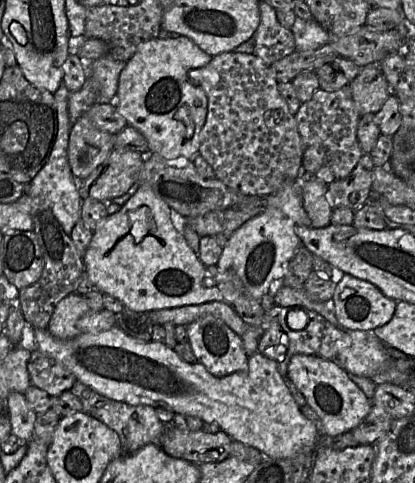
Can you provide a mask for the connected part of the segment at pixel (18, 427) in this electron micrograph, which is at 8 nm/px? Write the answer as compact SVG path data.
M11 392L5 402L11 423L11 434L27 443L34 437L37 413L30 407L23 393Z

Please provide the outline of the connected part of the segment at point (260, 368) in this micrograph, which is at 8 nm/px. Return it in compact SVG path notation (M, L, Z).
M113 326L109 330L102 331L99 333L85 333L68 340L61 340L52 336L47 329L34 329L34 338L35 338L35 349L46 354L47 356L55 359L60 364L62 364L67 370L72 372L77 380L81 381L85 385L96 390L101 395L104 395L110 399L125 402L133 406L138 405L149 405L153 407L163 407L169 409L177 414L190 415L200 418L205 423L217 423L222 431L227 433L232 440L240 441L246 445L249 445L253 448L259 450L264 456L271 459L284 459L290 458L300 453L303 449L309 448L312 446L316 439L319 436L319 431L316 426L308 420L302 413L301 407L296 403L293 398L287 383L286 378L284 379L279 370L278 364L272 359L265 357L263 354L258 351L255 352L248 359L247 369L244 371L238 371L231 373L224 377L216 377L212 375L206 367L199 363L188 363L180 358L180 356L174 351L174 349L169 348L164 343L158 341L143 341L135 339L127 335L122 329L117 326Z

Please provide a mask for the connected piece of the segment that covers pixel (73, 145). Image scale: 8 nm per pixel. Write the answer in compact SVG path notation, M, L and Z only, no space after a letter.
M83 114L70 129L68 160L72 174L81 180L88 178L113 148L113 135L96 128Z

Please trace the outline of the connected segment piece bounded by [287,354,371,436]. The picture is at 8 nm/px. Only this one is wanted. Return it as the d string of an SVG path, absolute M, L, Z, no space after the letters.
M295 354L288 364L287 378L303 394L323 422L322 433L336 436L353 430L370 412L371 400L350 379L349 374L332 360L315 355Z

